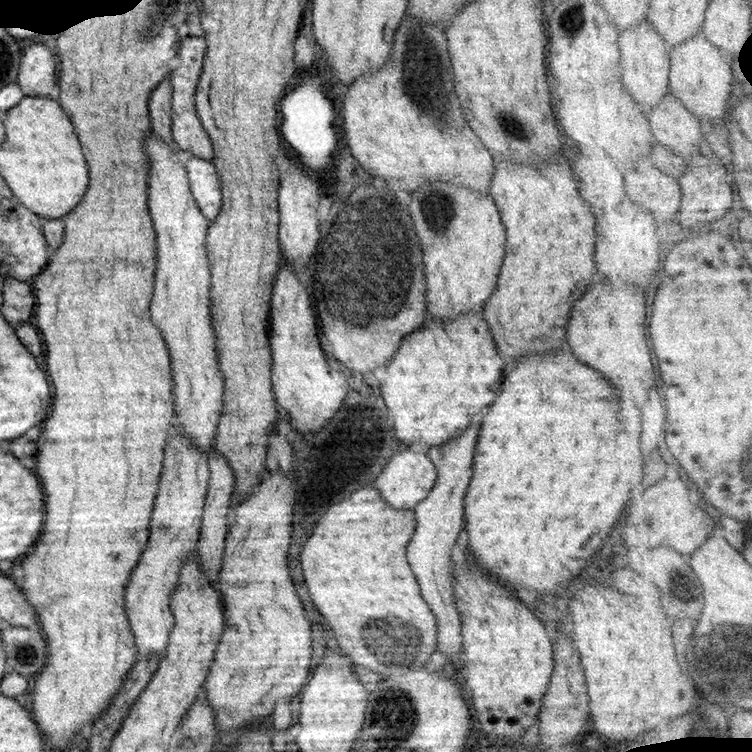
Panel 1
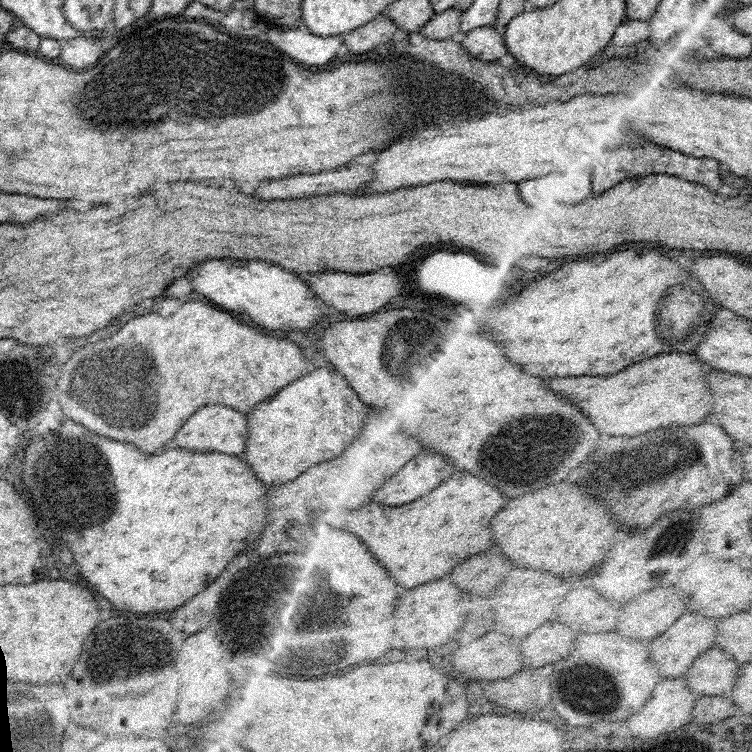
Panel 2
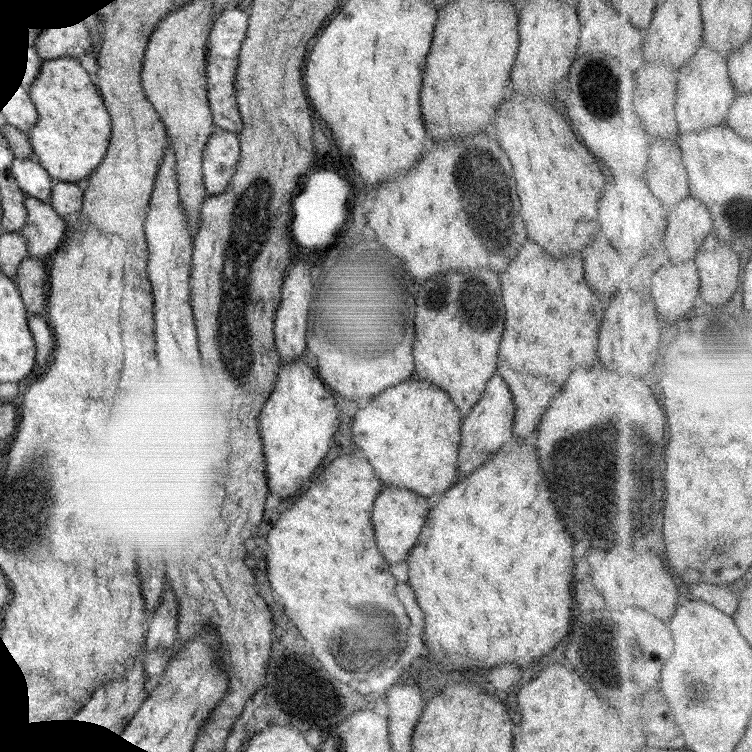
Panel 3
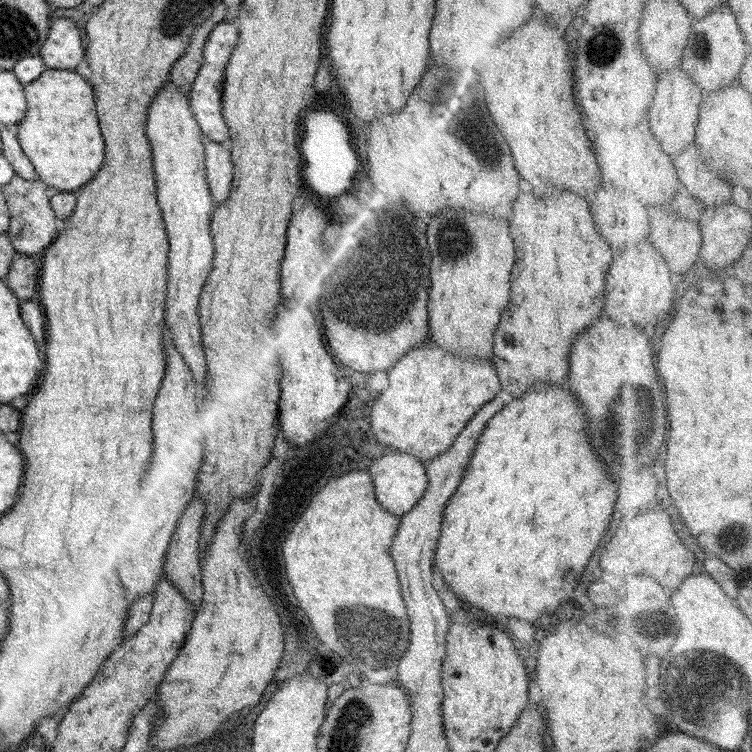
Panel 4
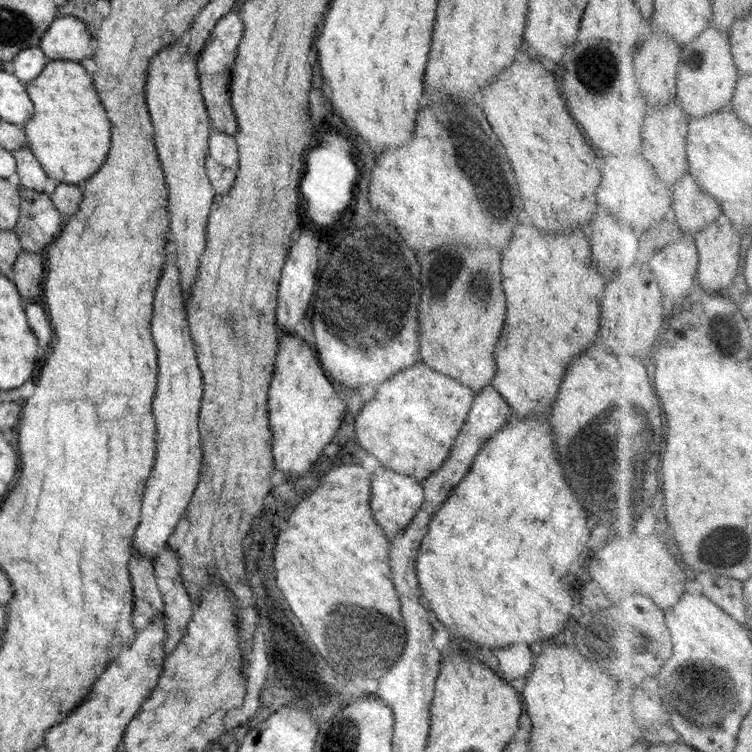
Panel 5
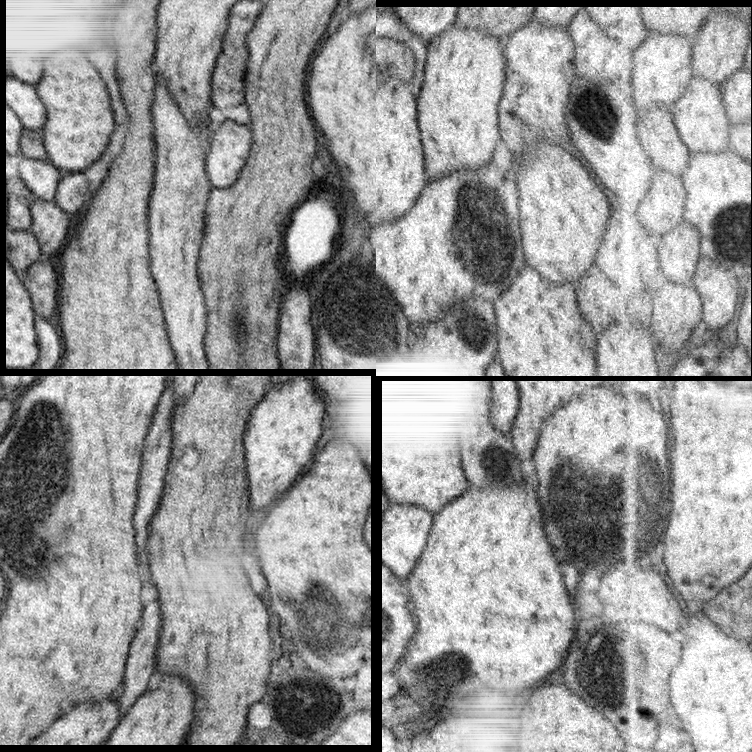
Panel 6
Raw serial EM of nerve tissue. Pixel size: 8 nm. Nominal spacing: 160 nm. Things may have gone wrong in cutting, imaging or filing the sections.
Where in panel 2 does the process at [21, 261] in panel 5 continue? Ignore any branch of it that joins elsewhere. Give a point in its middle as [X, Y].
[379, 33]

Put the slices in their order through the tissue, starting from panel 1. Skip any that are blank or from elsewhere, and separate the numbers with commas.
1, 4, 5, 3, 6, 2

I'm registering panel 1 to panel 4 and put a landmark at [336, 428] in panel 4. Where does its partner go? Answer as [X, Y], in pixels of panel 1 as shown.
[338, 438]

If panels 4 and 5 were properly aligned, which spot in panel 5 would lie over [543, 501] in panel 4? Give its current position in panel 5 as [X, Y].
[539, 507]

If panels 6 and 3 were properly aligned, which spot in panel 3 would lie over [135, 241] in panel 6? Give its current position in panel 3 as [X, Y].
[130, 248]

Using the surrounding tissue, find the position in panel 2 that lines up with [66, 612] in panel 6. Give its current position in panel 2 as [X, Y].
[73, 131]

